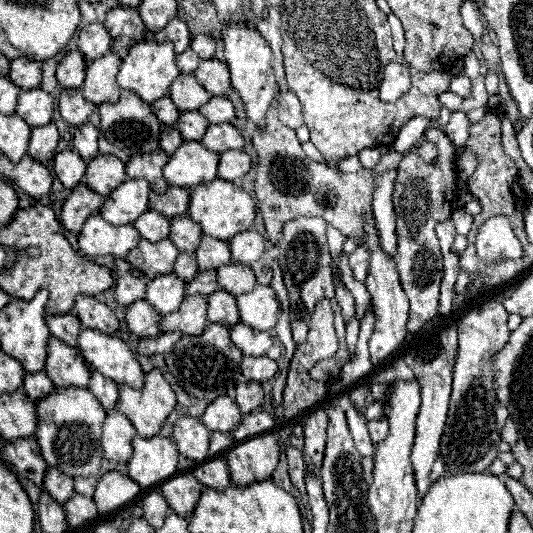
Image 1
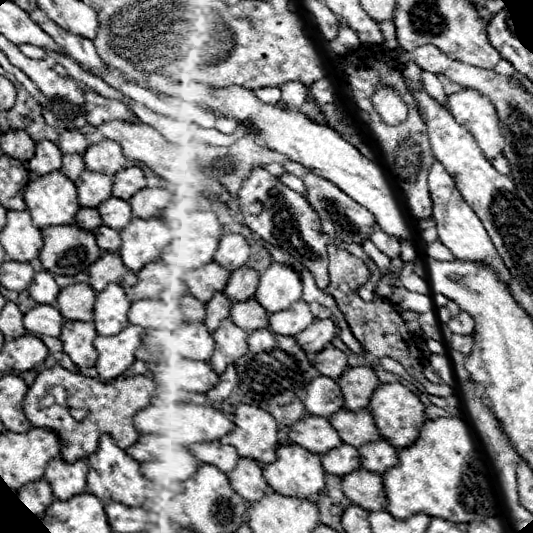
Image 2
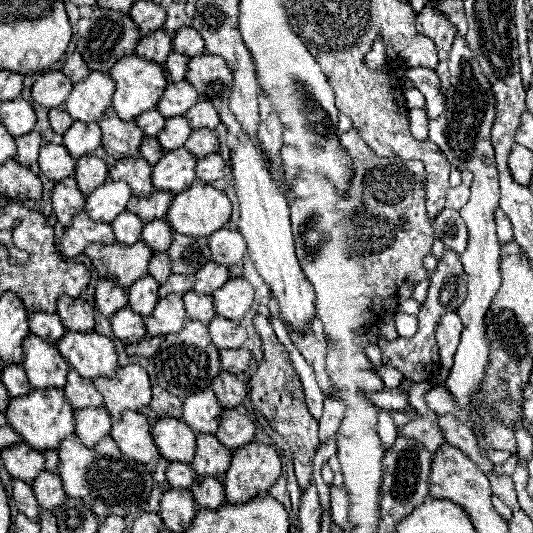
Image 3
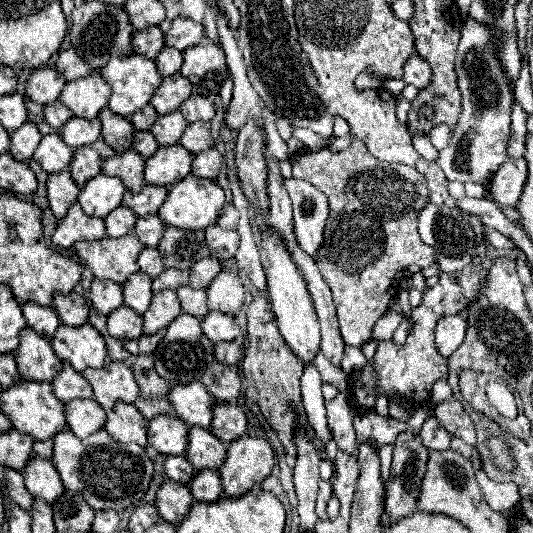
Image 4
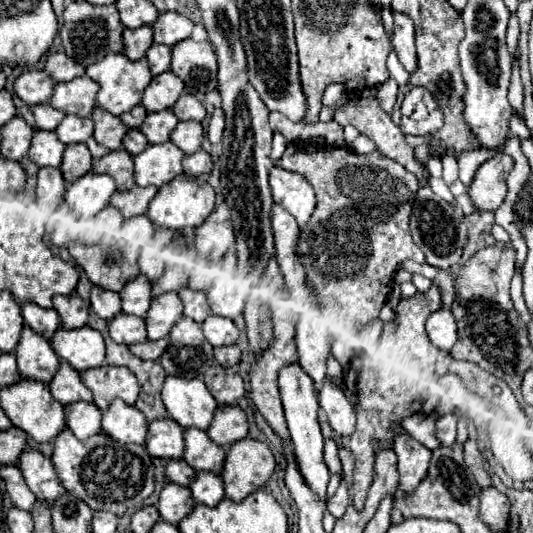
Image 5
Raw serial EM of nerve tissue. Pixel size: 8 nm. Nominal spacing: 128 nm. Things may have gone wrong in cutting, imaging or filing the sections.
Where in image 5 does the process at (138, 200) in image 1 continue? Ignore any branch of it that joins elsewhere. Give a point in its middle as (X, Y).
(94, 191)

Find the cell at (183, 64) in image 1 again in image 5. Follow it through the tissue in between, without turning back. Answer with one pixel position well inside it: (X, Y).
(159, 57)

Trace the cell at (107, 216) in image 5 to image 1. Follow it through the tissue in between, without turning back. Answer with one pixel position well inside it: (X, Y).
(154, 228)

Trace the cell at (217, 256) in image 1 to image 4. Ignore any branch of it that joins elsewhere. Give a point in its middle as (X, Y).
(180, 248)

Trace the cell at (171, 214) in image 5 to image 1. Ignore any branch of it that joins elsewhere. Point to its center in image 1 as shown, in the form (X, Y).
(222, 209)

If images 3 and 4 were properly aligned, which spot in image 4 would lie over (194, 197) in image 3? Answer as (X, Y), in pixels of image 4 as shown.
(193, 190)

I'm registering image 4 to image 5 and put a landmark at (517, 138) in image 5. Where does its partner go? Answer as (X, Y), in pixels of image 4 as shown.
(522, 140)

